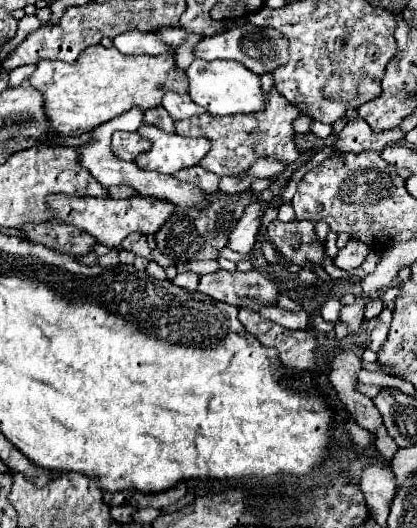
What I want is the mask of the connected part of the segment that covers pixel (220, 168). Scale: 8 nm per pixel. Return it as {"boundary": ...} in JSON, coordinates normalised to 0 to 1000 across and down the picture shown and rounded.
{"boundary":[[[659,169],[640,180],[640,206],[602,218],[549,218],[525,222],[492,214],[482,222],[453,222],[444,229],[420,229],[424,252],[444,259],[496,259],[506,267],[506,286],[477,309],[487,320],[535,335],[535,331],[578,331],[616,301],[664,301],[683,313],[717,301],[717,286],[703,271],[703,225],[717,210],[679,188]]]}

